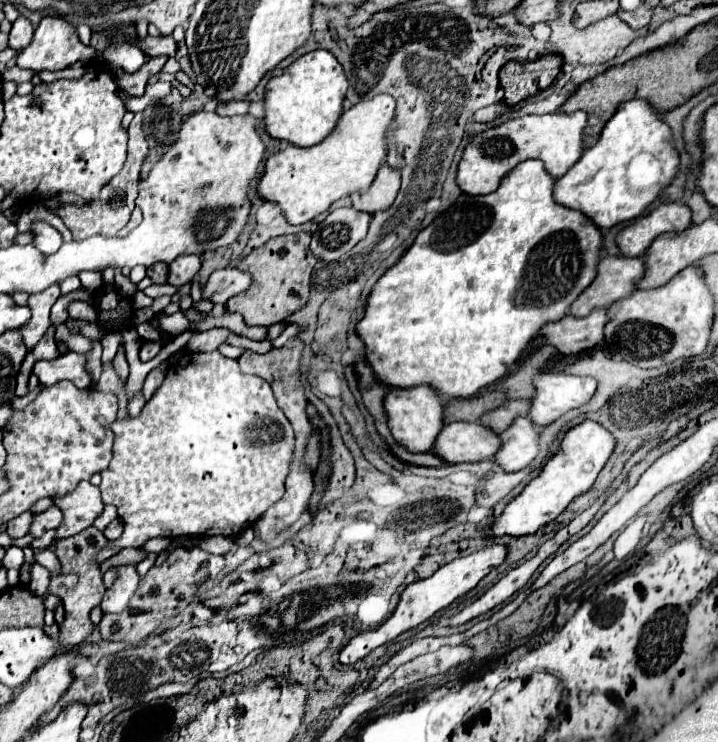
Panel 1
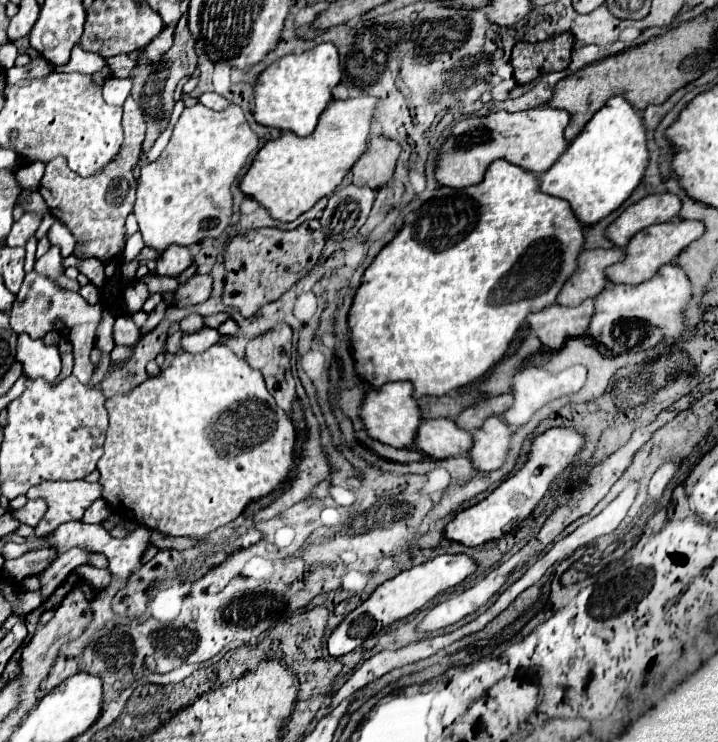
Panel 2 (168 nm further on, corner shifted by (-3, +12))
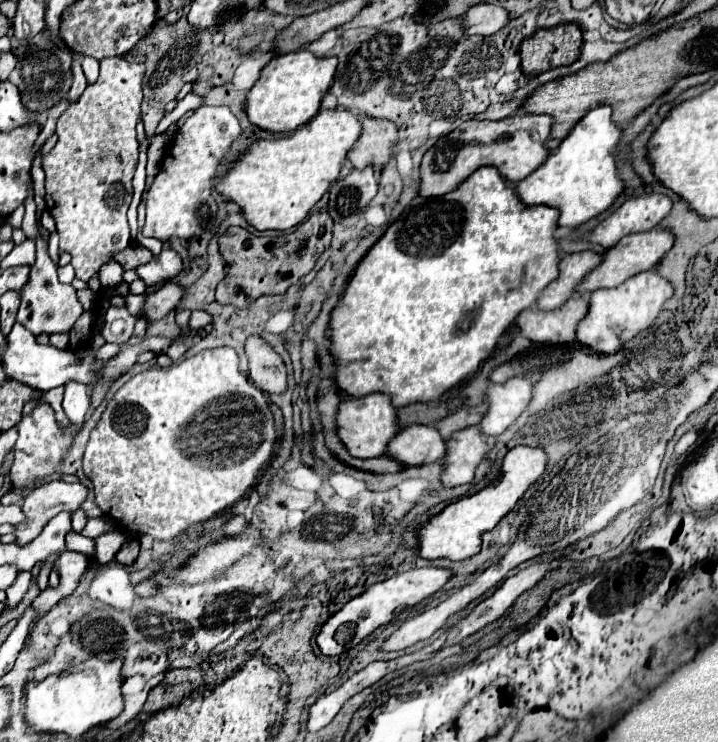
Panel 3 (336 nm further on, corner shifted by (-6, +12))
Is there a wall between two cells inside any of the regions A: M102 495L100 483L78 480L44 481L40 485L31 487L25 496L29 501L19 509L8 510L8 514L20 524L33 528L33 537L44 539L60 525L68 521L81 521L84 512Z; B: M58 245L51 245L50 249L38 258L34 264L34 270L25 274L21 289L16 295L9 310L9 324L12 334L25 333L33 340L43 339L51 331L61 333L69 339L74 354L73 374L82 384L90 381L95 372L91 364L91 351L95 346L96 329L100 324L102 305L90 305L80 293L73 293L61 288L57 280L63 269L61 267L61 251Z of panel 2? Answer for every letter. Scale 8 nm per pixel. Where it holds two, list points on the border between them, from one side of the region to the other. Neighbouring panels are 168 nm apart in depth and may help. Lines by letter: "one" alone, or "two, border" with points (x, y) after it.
A: two, border (29, 500), (41, 499), (46, 507), (41, 519), (32, 527)
B: two, border (34, 270), (43, 273), (56, 282)

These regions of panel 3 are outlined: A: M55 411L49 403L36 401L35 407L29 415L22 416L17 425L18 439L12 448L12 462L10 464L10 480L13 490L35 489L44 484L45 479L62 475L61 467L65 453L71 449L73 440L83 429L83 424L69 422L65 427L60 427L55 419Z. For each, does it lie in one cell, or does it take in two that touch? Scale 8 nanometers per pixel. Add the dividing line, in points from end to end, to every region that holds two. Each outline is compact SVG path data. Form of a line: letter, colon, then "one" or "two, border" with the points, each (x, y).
A: one

